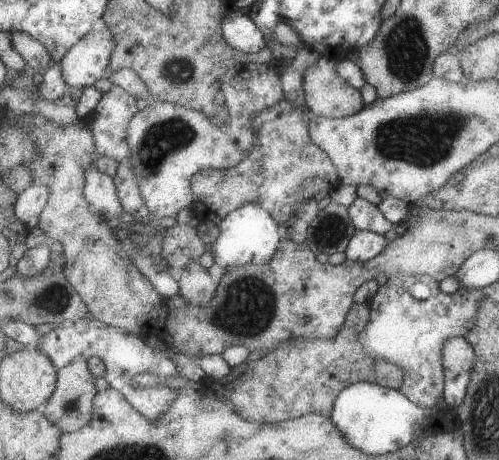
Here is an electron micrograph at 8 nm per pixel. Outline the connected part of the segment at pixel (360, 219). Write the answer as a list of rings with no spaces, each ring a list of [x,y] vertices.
[[[358,197],[349,207],[349,213],[357,230],[372,230],[378,234],[388,234],[394,228],[393,222],[384,216],[380,207],[366,198]]]

